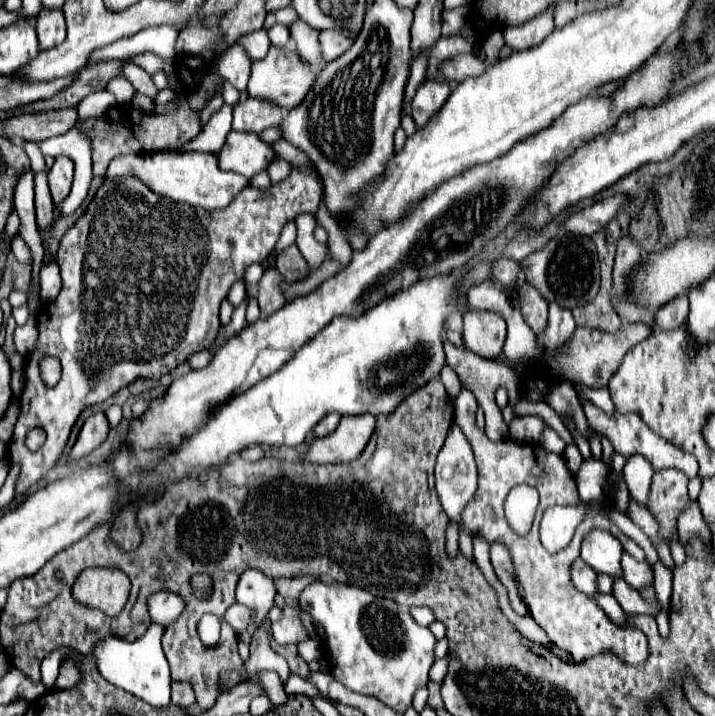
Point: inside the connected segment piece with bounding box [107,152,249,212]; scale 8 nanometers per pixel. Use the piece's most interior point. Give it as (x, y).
(195, 178)

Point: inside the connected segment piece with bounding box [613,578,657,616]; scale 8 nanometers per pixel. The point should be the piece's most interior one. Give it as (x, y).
(629, 599)

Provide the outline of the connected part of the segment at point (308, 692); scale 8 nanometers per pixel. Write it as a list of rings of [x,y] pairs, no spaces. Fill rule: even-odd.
[[[294,673],[290,674],[289,680],[284,686],[284,690],[288,695],[305,694],[308,697],[319,697],[325,699],[313,684]]]

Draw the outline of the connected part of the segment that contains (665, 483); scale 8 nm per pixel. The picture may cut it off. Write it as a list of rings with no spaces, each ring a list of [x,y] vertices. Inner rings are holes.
[[[661,470],[653,476],[653,514],[659,520],[661,536],[669,540],[677,526],[677,516],[687,504],[687,478],[677,470]]]

